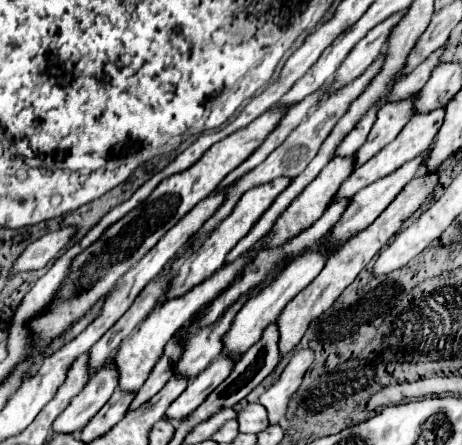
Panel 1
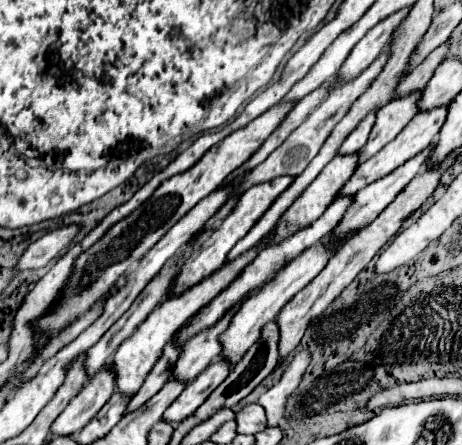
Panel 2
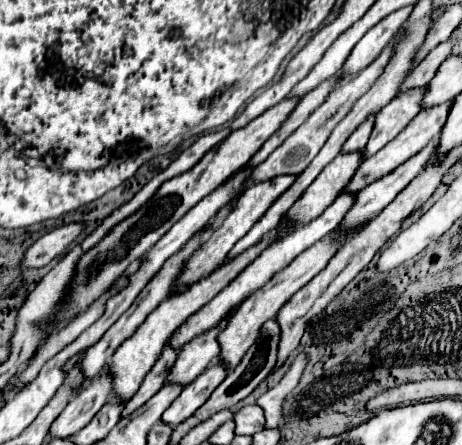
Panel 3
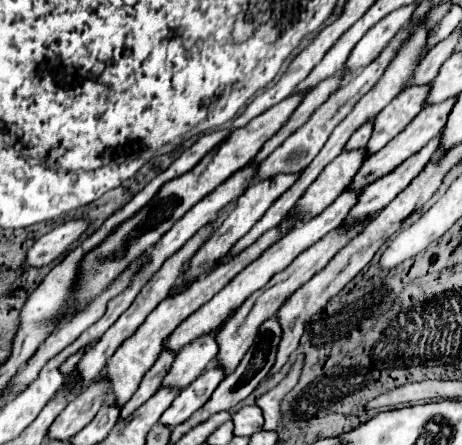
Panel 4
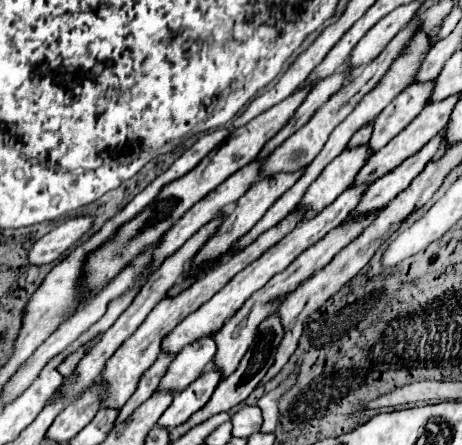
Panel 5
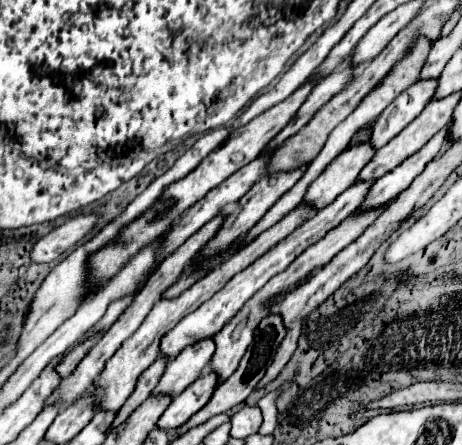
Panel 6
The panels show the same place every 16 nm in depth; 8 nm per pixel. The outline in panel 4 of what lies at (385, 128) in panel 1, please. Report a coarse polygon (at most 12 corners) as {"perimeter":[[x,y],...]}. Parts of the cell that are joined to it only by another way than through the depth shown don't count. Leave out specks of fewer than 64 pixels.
{"perimeter":[[428,84],[404,90],[376,116],[368,156],[422,110]]}

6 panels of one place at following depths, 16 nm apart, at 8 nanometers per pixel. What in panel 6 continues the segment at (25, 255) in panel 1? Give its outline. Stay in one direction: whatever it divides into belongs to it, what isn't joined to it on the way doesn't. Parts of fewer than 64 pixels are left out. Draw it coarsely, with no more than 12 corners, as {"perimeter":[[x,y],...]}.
{"perimeter":[[76,216],[34,244],[30,260],[56,260],[92,230],[96,216]]}

